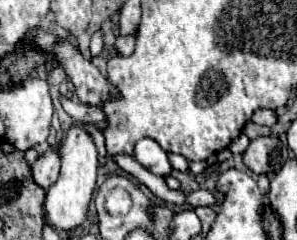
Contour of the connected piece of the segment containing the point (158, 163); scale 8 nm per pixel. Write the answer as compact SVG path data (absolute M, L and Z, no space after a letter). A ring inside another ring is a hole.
M145 137L145 139L137 141L135 159L159 177L167 177L173 171L171 163L169 163L169 153L165 149L161 149L161 145L151 137Z

